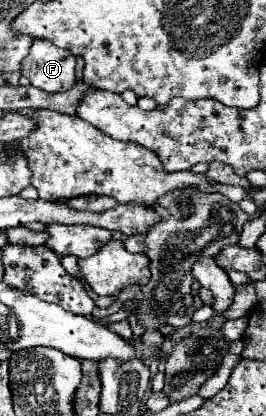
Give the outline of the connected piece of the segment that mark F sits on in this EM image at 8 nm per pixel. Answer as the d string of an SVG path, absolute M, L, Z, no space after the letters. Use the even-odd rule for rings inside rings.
M34 39L30 53L22 61L22 75L42 91L66 91L76 83L76 57L46 39Z

